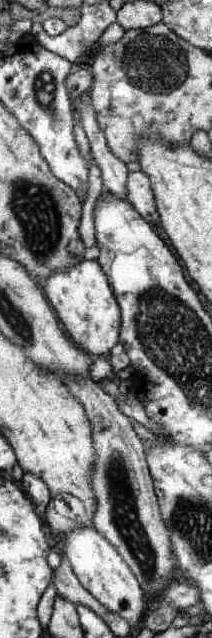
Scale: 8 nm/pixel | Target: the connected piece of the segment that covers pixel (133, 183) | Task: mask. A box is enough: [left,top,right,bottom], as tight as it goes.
[127,172,160,225]

